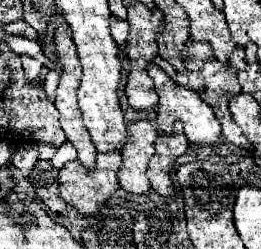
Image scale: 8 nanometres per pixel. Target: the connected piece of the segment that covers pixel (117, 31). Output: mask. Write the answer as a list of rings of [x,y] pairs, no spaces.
[[[111,17],[109,23],[111,23],[113,39],[117,41],[119,47],[125,47],[127,45],[127,37],[129,37],[129,23],[127,21],[117,21],[115,17]]]

